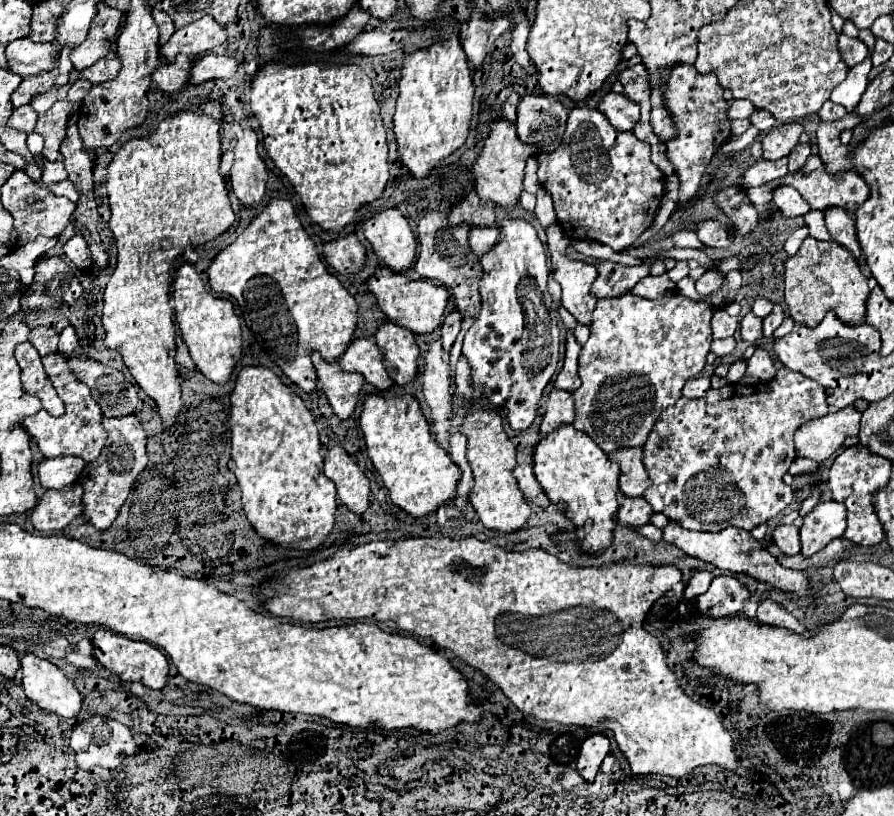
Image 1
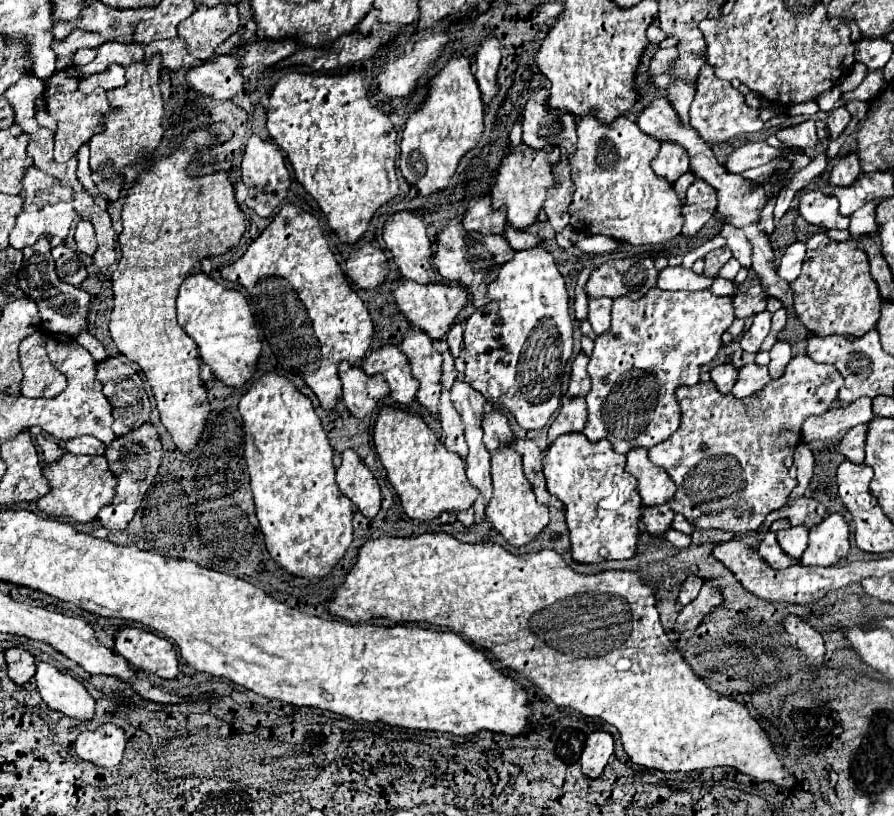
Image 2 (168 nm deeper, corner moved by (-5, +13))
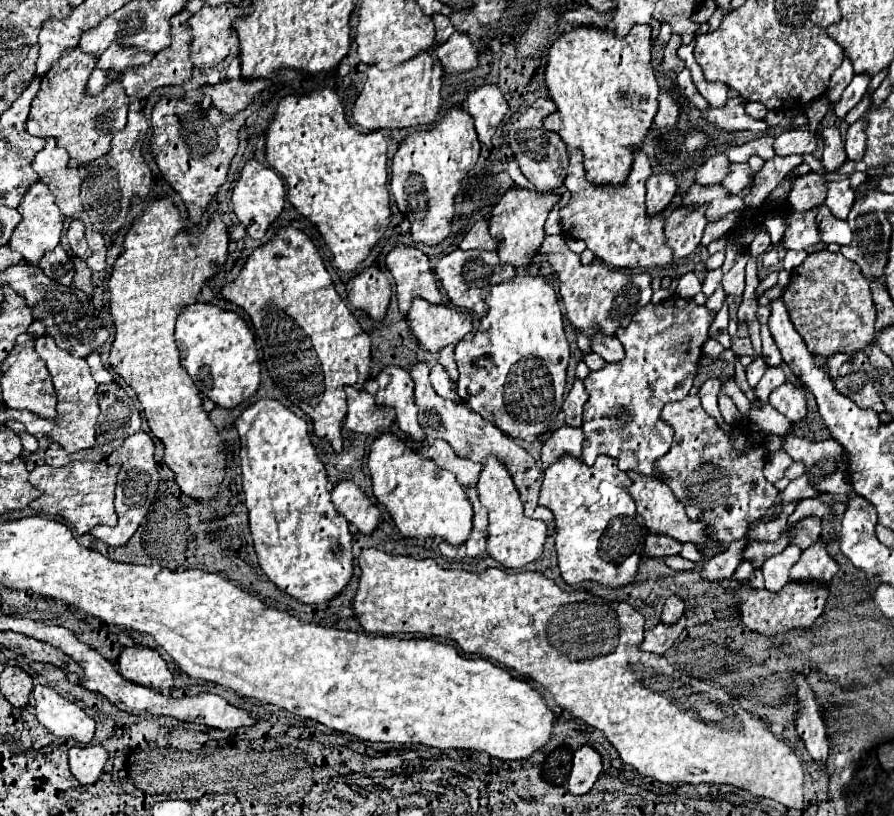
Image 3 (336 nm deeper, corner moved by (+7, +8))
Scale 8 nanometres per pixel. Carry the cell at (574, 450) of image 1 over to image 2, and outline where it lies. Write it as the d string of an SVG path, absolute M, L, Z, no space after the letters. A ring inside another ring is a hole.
M565 434L559 436L551 448L547 450L547 458L543 460L547 492L557 496L565 506L567 526L571 534L571 556L579 564L599 564L605 560L629 560L635 556L639 522L643 502L637 492L635 476L625 472L625 456L617 454L609 440L589 442L583 434Z

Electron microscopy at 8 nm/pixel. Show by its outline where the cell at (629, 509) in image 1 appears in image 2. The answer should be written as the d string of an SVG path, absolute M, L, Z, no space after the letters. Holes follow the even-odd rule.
M667 504L645 506L641 528L647 530L649 534L653 534L653 536L663 536L673 524L673 516L675 516L675 512Z

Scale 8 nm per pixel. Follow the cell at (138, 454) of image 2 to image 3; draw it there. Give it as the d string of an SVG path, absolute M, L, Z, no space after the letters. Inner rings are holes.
M137 431L131 437L127 437L123 441L123 445L119 449L115 449L105 461L107 465L119 465L119 477L117 477L117 485L115 485L115 511L119 515L119 521L115 527L103 527L97 525L91 529L91 535L95 535L97 539L101 539L107 545L125 545L129 541L129 537L137 531L139 523L143 521L149 505L155 499L155 491L157 491L157 483L159 483L159 473L157 473L157 465L153 461L153 439L145 433L145 431Z

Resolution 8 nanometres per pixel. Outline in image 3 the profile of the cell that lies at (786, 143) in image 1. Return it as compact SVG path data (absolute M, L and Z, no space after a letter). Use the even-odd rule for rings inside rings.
M791 129L775 137L775 153L777 155L803 155L813 153L817 147L817 139L807 129Z

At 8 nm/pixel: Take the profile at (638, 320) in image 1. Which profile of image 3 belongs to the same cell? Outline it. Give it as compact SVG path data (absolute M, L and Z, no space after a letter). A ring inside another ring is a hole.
M675 295L661 303L647 303L643 309L639 309L633 315L627 327L619 327L615 331L615 337L623 343L625 357L617 363L605 363L603 369L589 371L589 375L583 379L589 399L583 407L581 429L585 433L585 441L583 441L581 459L587 465L593 465L595 457L603 453L615 459L619 457L623 471L635 469L643 475L657 477L657 473L653 471L653 461L663 457L673 441L673 429L669 423L661 419L661 411L669 401L679 401L685 395L689 395L701 359L703 343L707 341L707 331L713 319L715 313L709 311L705 305L697 305L693 299L681 299Z

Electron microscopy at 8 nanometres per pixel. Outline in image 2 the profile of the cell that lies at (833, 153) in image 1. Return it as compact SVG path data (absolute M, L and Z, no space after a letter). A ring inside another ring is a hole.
M849 154L845 158L839 158L837 164L833 166L831 178L829 178L829 186L847 188L859 178L859 174L861 174L859 158L857 158L857 154Z

